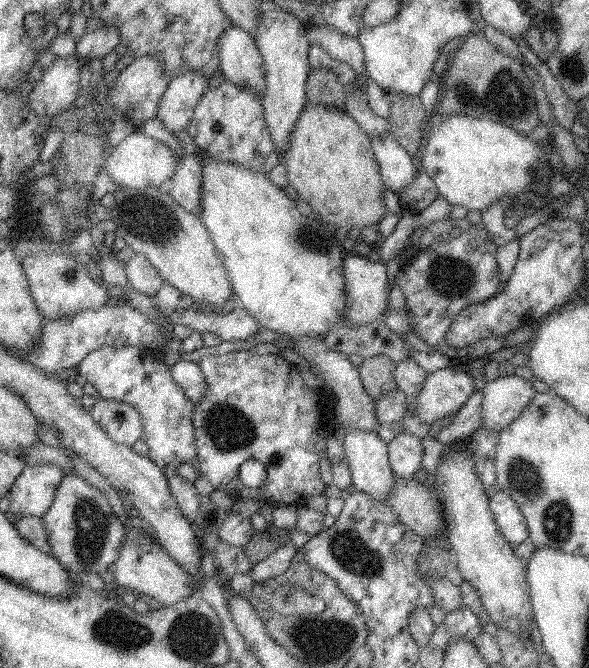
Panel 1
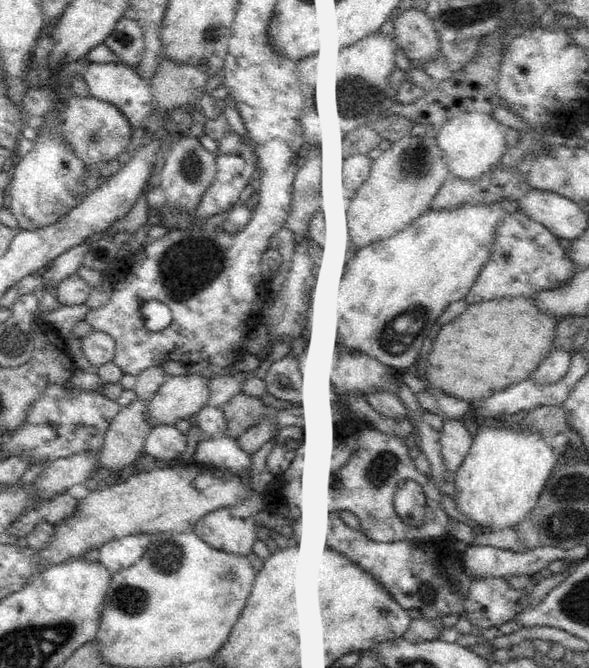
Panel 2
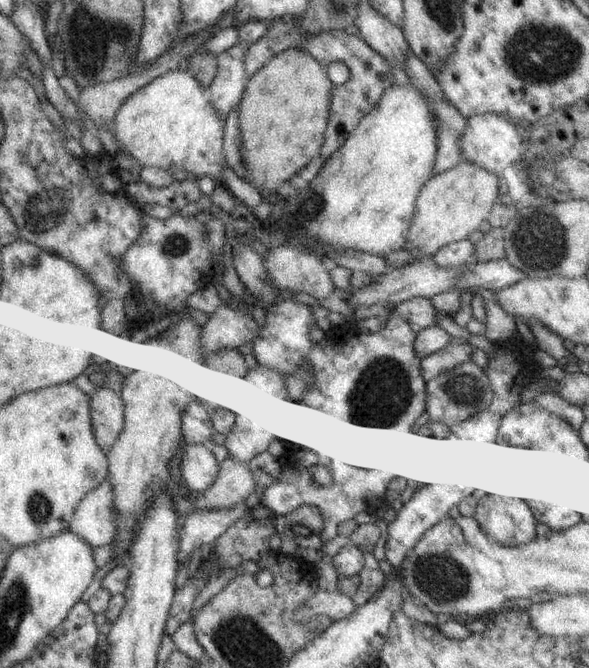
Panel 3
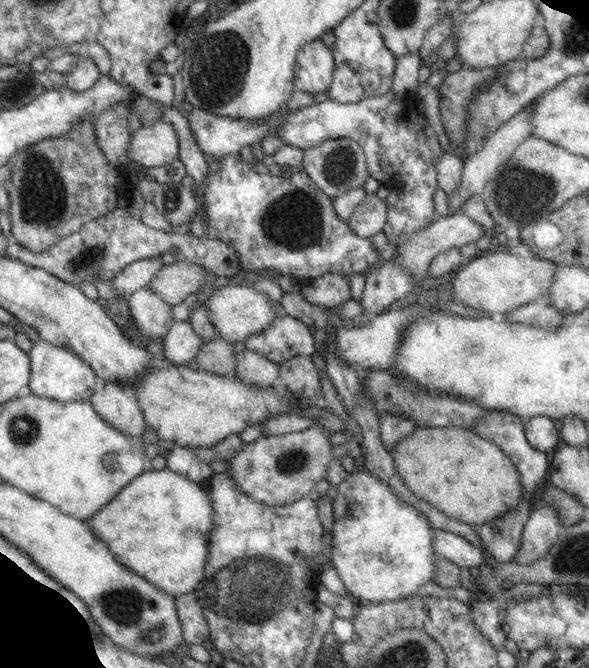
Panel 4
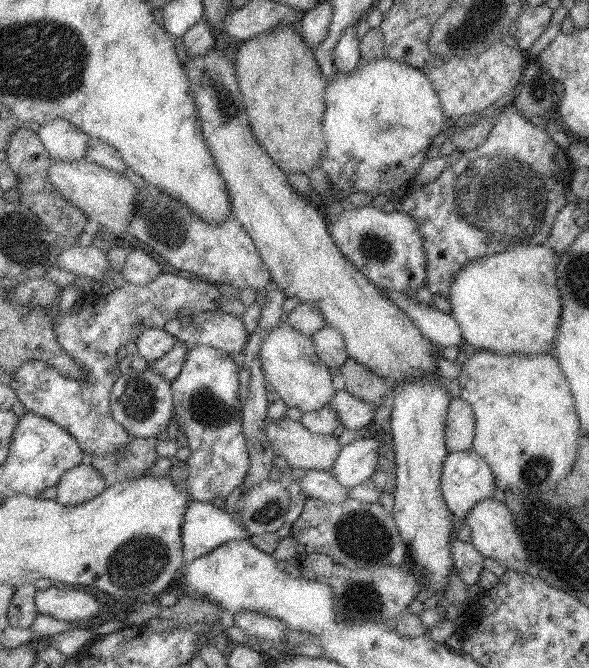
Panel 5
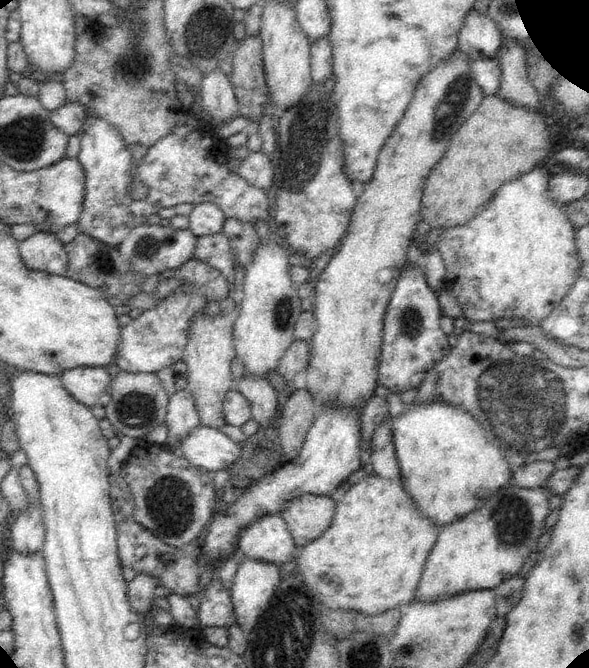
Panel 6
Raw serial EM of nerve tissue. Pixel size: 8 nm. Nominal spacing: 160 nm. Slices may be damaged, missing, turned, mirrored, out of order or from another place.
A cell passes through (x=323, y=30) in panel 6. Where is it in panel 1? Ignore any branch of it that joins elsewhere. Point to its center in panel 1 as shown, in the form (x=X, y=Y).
(x=138, y=161)

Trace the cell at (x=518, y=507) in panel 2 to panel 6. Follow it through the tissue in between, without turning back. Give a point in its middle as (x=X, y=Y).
(x=516, y=258)

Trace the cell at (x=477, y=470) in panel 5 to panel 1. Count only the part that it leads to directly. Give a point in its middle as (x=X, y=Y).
(x=510, y=522)

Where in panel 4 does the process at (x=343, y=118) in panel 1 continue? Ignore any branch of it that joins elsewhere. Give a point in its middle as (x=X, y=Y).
(x=462, y=475)

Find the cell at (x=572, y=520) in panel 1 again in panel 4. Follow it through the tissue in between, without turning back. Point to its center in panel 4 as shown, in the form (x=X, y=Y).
(x=64, y=453)

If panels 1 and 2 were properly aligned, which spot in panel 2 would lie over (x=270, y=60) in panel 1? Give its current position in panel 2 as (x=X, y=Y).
(x=577, y=290)

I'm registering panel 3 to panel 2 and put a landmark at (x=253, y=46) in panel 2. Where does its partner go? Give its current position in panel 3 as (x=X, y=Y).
(x=588, y=321)

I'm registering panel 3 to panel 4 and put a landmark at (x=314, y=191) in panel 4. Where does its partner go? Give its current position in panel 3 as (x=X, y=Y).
(x=422, y=389)

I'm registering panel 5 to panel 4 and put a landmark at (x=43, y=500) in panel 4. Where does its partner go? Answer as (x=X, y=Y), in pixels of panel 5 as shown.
(x=583, y=421)

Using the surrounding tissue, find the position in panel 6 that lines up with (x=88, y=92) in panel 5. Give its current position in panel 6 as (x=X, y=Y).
(x=366, y=24)

